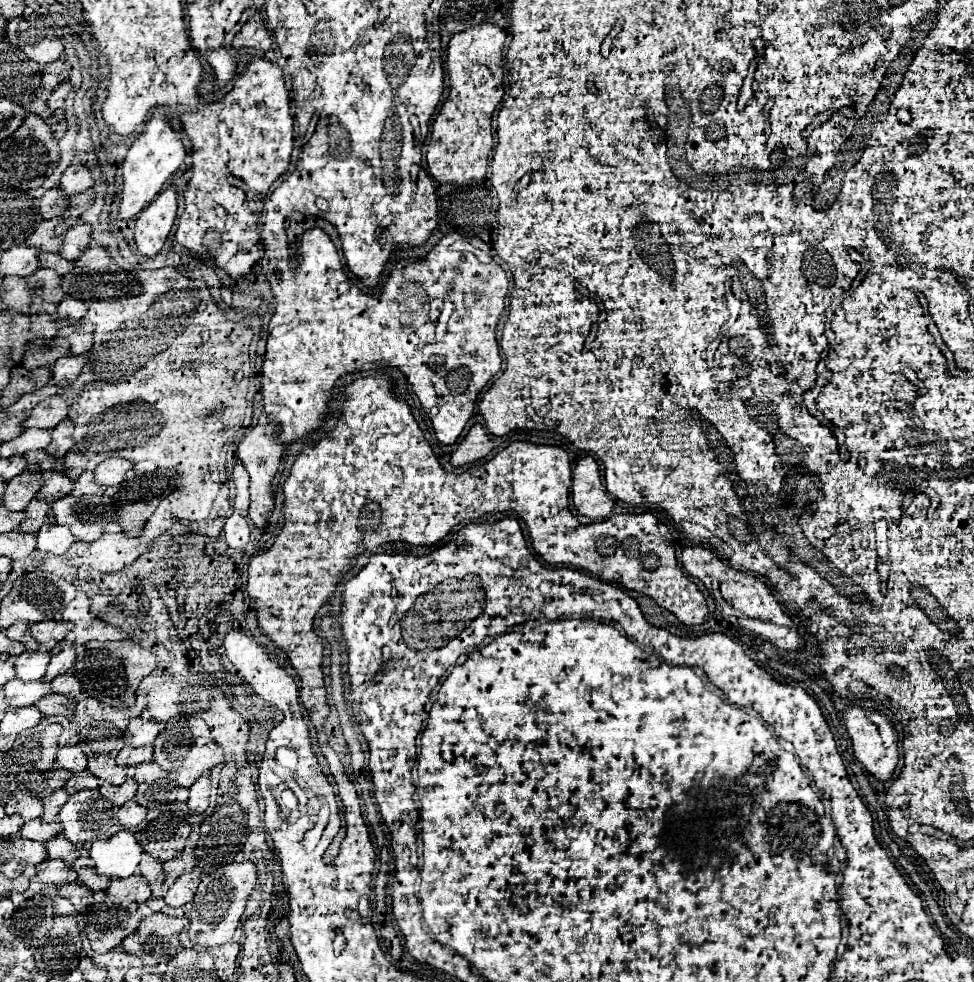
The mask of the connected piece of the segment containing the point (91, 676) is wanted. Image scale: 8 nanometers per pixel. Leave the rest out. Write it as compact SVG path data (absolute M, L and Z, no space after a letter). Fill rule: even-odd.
M132 640L120 642L88 642L78 648L76 660L72 664L72 674L80 680L84 692L108 706L132 706L134 692L144 676L148 676L158 664L152 652L146 652Z

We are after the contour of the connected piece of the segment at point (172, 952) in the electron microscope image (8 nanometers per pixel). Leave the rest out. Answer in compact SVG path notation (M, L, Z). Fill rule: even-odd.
M154 912L152 916L142 918L136 932L128 934L120 948L126 954L138 956L146 966L168 962L180 952L178 934L186 924L188 920L184 918L172 918L162 912Z

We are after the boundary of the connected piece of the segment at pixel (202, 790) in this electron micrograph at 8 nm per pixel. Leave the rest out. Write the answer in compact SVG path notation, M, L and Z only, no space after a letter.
M202 774L192 786L188 796L188 812L202 814L208 808L208 796L210 796L210 778L208 774Z

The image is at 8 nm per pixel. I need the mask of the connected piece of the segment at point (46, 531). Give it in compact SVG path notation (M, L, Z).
M42 524L42 528L36 534L36 548L40 552L48 552L48 554L62 554L70 548L72 542L76 542L76 538L70 534L70 530L66 526L58 526L58 524Z

